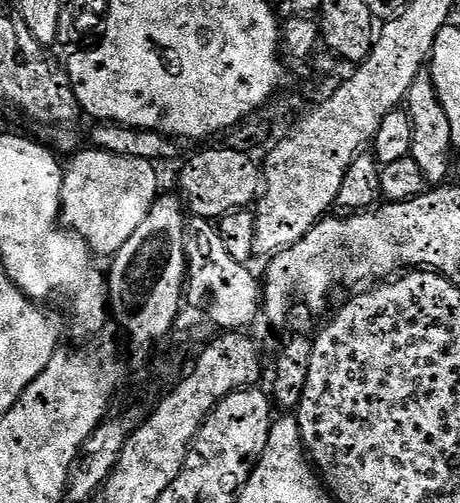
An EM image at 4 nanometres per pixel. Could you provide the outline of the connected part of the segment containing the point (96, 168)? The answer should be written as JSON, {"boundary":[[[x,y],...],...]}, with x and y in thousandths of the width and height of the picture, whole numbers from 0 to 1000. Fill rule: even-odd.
{"boundary":[[[217,294],[176,296],[139,342],[130,398],[135,445],[198,491],[209,509],[246,511],[289,471],[348,390],[346,352],[330,318],[263,310]]]}

